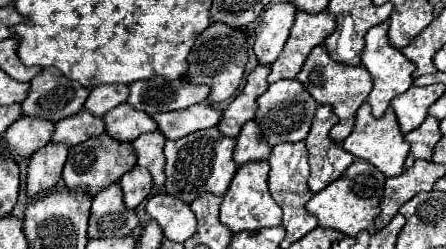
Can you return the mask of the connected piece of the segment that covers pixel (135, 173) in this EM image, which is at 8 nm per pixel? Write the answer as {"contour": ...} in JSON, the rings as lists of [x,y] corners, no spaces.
{"contour":[[[136,166],[128,174],[124,174],[122,180],[120,180],[120,186],[122,186],[122,192],[124,192],[126,206],[136,208],[144,198],[148,198],[152,184],[154,184],[152,174],[142,166]]]}

